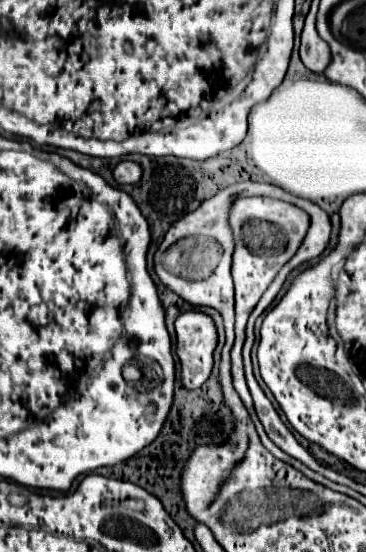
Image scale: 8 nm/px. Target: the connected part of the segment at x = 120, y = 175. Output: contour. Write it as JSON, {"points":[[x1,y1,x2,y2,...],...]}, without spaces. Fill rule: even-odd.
{"points":[[119,162,113,170,117,184,137,184,141,180,141,166,135,162]]}

